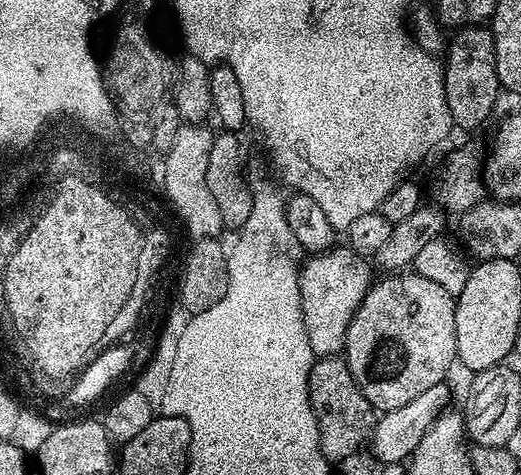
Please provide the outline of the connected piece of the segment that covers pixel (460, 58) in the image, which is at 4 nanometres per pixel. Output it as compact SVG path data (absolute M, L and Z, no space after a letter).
M484 25L460 27L454 34L445 53L444 90L454 125L471 130L490 116L502 89L495 64L494 36L492 29Z

